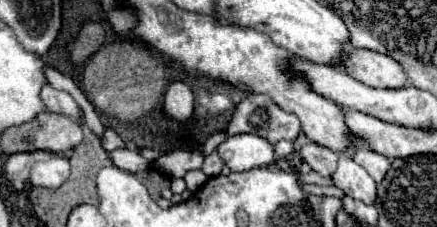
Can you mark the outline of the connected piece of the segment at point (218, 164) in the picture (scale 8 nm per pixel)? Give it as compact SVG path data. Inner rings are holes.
M216 151L210 153L208 157L204 157L204 165L202 165L204 175L208 175L208 177L216 177L216 175L222 171L222 167L224 167L224 163L222 163L222 159L218 157Z

